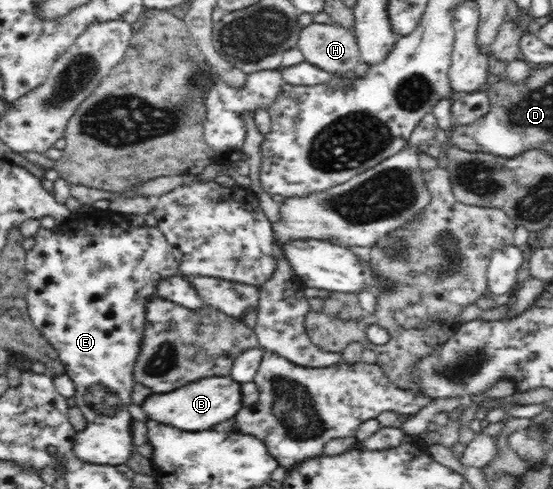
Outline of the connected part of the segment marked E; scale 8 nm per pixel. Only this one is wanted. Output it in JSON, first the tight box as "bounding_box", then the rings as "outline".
{"bounding_box":[25,209,180,466],"outline":[[[93,209],[89,212],[74,213],[72,220],[67,220],[65,223],[59,224],[60,230],[44,229],[35,235],[36,243],[27,252],[25,258],[25,273],[27,280],[26,301],[28,304],[28,312],[34,326],[44,335],[44,338],[58,351],[60,362],[64,365],[65,373],[72,379],[76,385],[75,395],[72,396],[72,404],[76,404],[76,408],[83,412],[84,418],[87,420],[87,425],[77,433],[74,439],[72,450],[74,455],[85,463],[103,464],[118,466],[118,464],[126,465],[126,460],[130,460],[130,456],[136,453],[136,448],[133,446],[132,437],[132,420],[128,407],[132,404],[132,387],[134,386],[134,364],[140,352],[142,344],[142,336],[144,336],[147,306],[146,304],[156,298],[156,284],[162,278],[176,276],[180,274],[178,263],[172,254],[171,248],[168,245],[167,239],[162,235],[162,232],[152,226],[133,226],[131,222],[122,213],[116,213],[107,210]]]}

